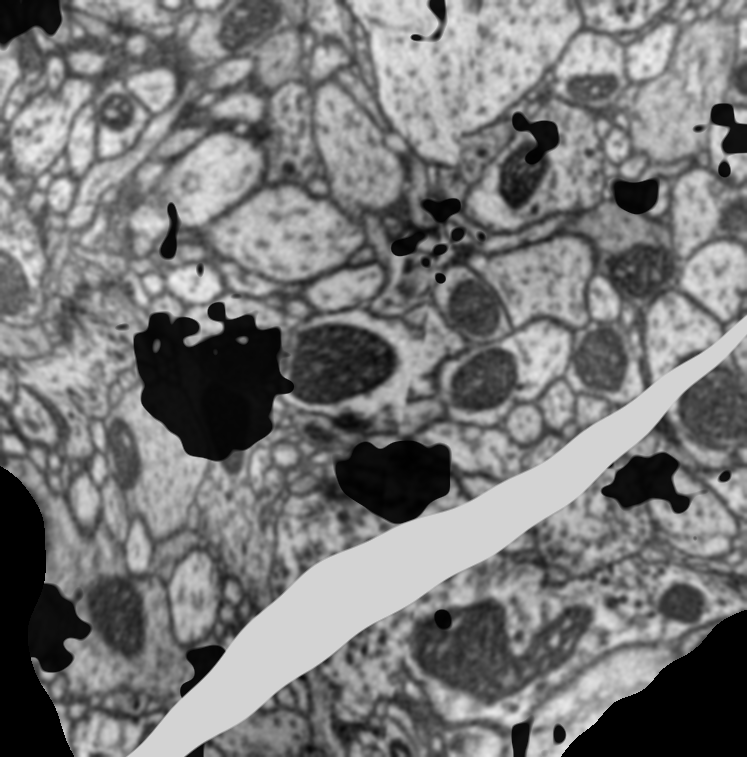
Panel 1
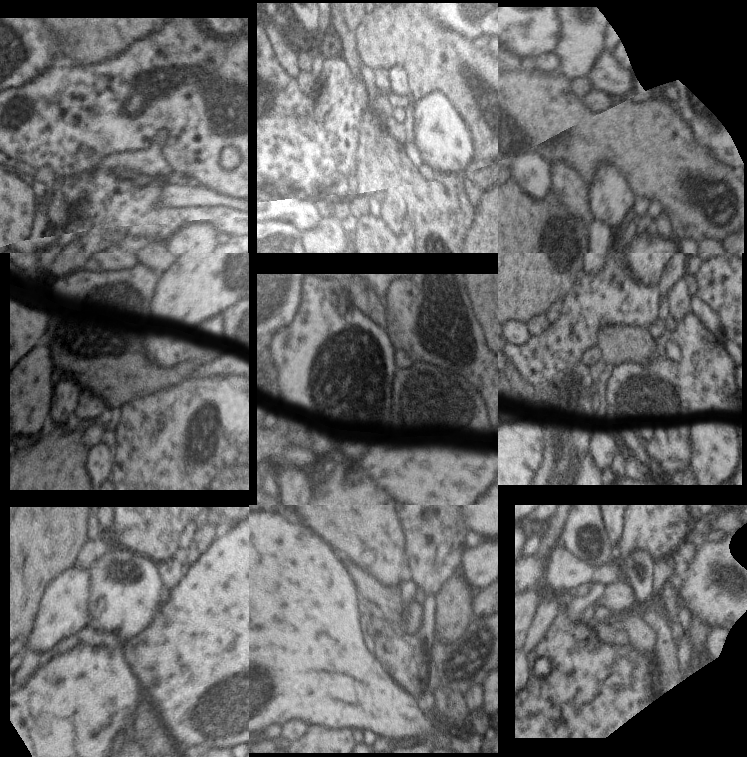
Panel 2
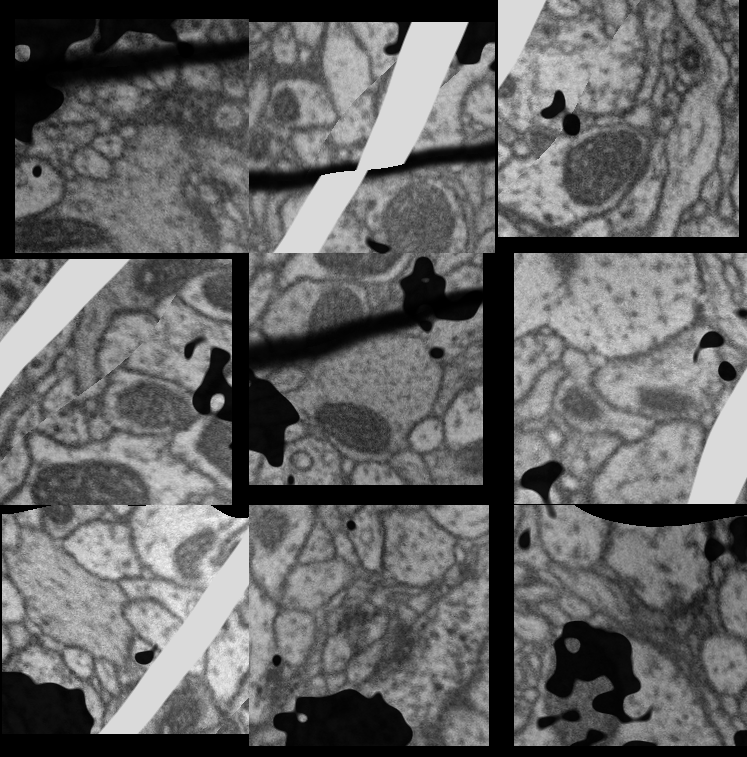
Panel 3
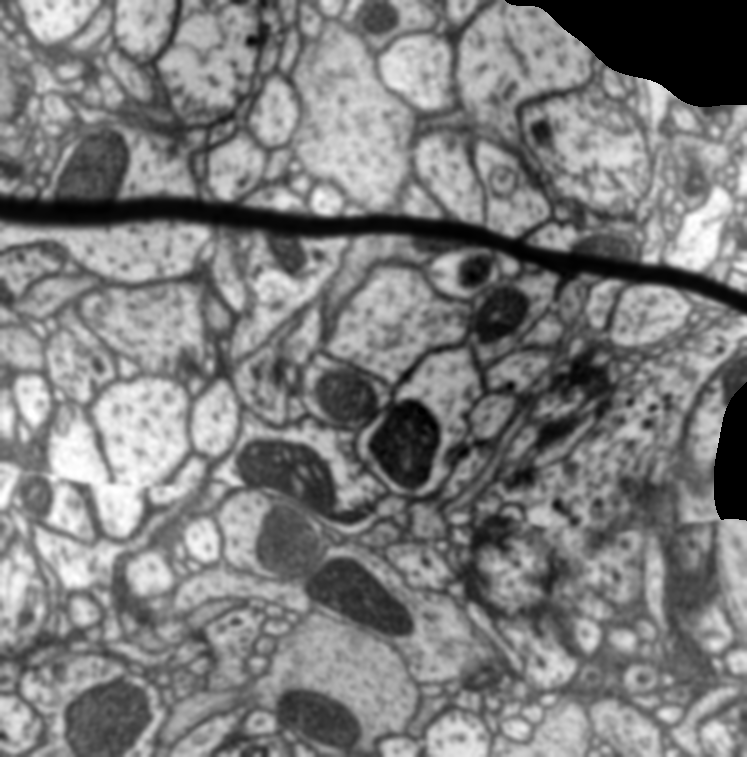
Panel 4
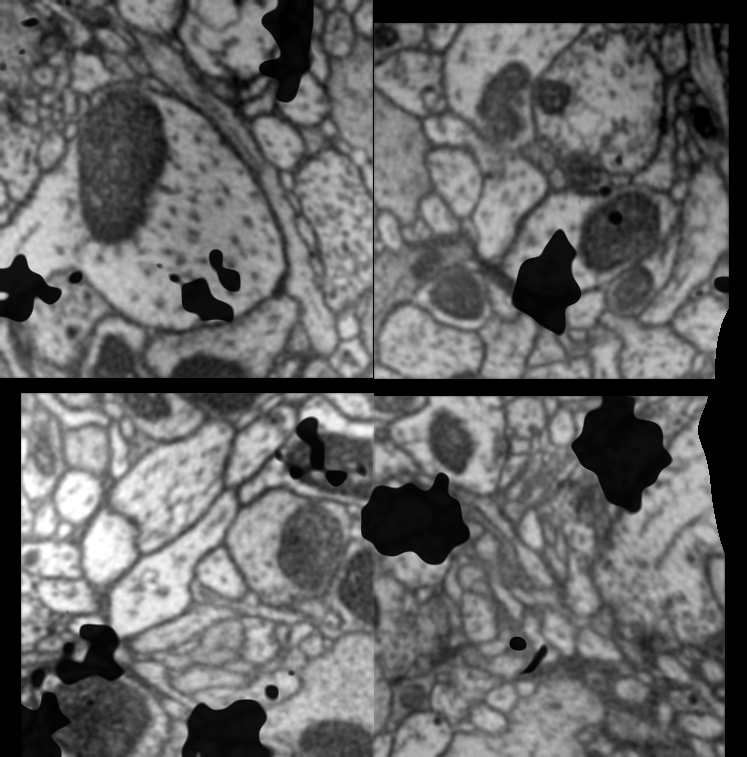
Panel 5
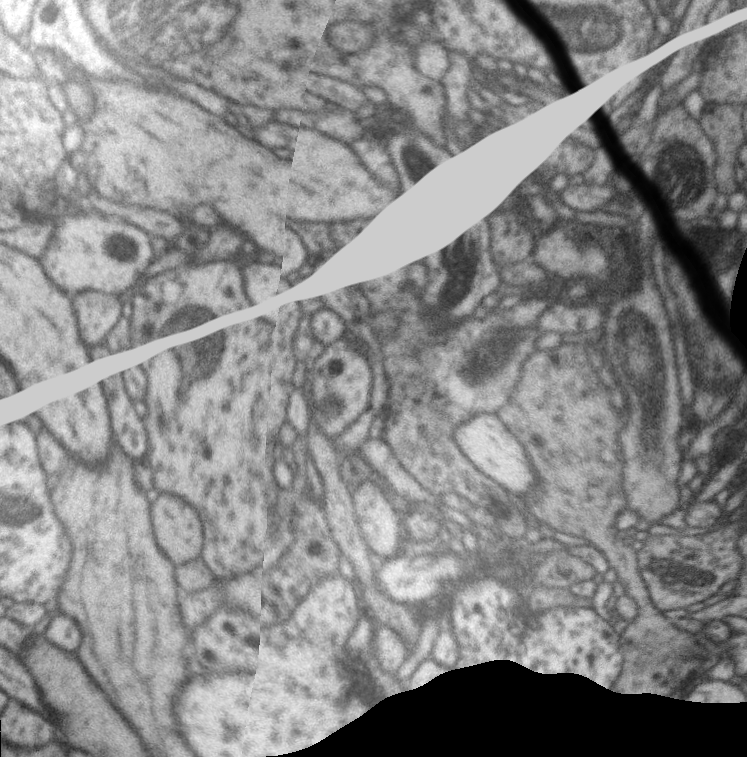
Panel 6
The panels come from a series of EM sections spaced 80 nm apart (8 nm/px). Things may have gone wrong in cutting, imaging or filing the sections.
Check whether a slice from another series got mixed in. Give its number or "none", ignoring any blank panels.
6

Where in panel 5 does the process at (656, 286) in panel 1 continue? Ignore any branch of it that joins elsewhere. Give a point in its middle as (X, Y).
(392, 279)

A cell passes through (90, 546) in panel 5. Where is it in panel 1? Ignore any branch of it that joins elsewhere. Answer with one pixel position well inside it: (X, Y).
(206, 179)

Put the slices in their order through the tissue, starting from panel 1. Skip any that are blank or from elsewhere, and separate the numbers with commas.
1, 2, 4, 3, 5

